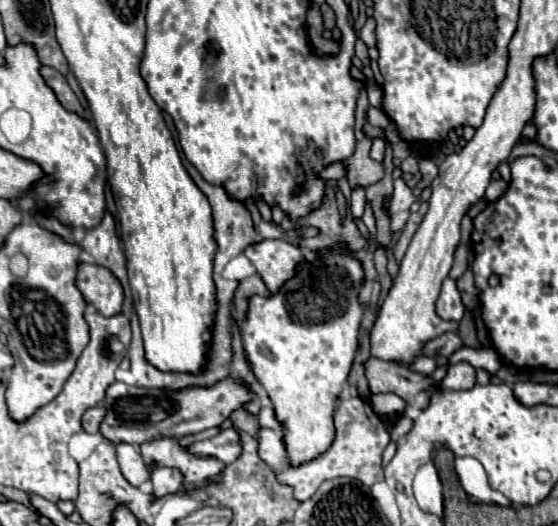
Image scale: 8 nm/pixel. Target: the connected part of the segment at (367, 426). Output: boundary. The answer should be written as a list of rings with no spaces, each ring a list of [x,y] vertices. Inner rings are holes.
[[[346,397],[338,403],[338,409],[336,409],[336,439],[334,439],[332,447],[326,453],[322,453],[320,457],[316,457],[310,463],[304,463],[300,467],[290,467],[288,459],[286,459],[282,435],[272,429],[260,429],[258,451],[260,451],[260,459],[264,459],[272,467],[278,481],[294,487],[294,497],[298,501],[304,501],[304,499],[312,497],[318,491],[320,483],[324,483],[328,479],[352,477],[352,479],[362,481],[364,485],[374,485],[376,481],[382,481],[384,479],[382,453],[388,443],[390,443],[390,435],[384,429],[380,417],[372,411],[370,403],[362,397]]]

